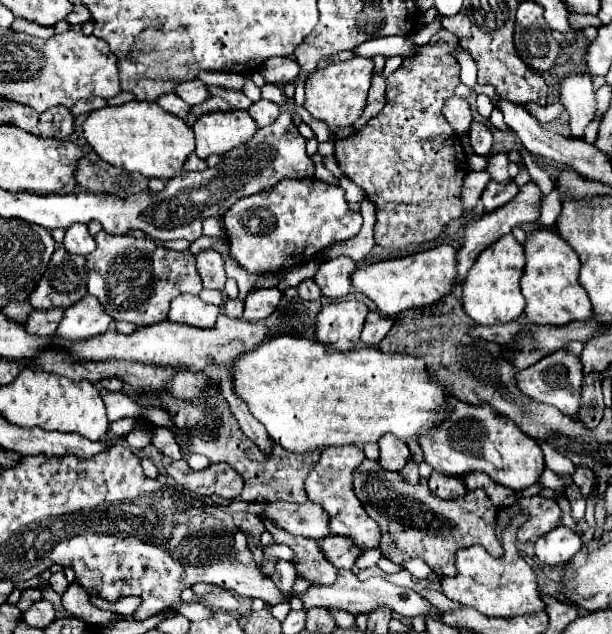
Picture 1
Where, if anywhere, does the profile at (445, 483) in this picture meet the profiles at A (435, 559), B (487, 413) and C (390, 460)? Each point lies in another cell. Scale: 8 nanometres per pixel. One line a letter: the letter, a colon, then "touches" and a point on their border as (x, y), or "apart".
A: touches (443, 498)
B: touches (447, 474)
C: apart

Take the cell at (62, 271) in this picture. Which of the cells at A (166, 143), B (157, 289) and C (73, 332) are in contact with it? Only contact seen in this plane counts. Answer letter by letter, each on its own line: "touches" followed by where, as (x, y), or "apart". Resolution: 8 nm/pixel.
A: apart
B: touches (87, 274)
C: touches (75, 302)

